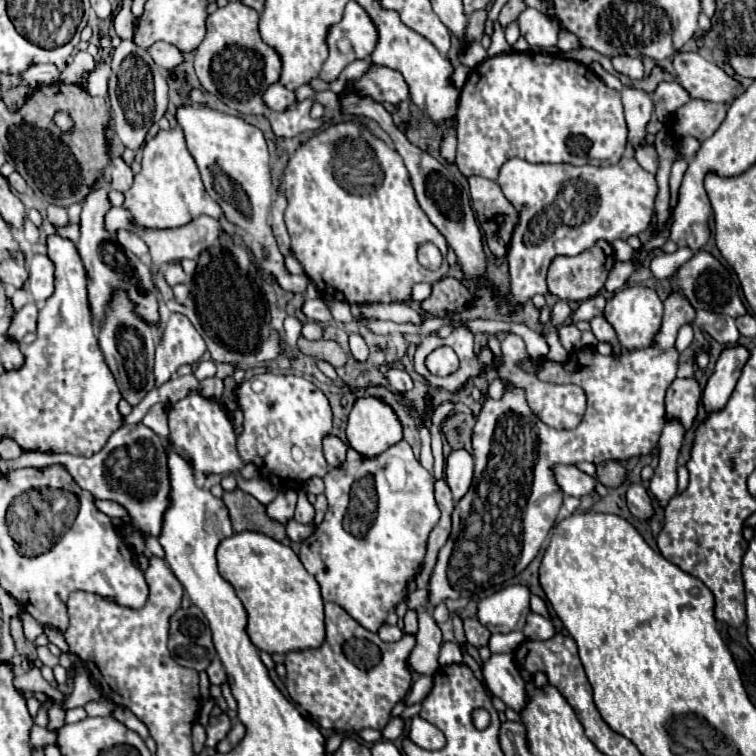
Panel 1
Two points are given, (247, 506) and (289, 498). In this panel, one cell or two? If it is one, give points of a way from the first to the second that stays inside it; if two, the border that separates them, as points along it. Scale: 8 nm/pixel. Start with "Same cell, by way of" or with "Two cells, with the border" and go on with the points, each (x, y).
Two cells, with the border (265, 506), (265, 510), (268, 514), (268, 517), (285, 526)

